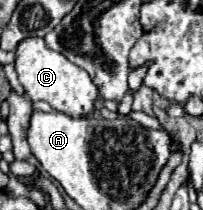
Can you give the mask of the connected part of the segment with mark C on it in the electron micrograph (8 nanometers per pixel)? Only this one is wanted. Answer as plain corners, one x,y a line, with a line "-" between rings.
26,38
16,48
16,72
20,78
20,84
24,86
26,96
32,102
44,100
54,110
64,112
72,118
86,118
96,114
96,100
100,98
100,88
92,82
88,72
84,72
80,66
72,64
64,54
46,48
42,38

